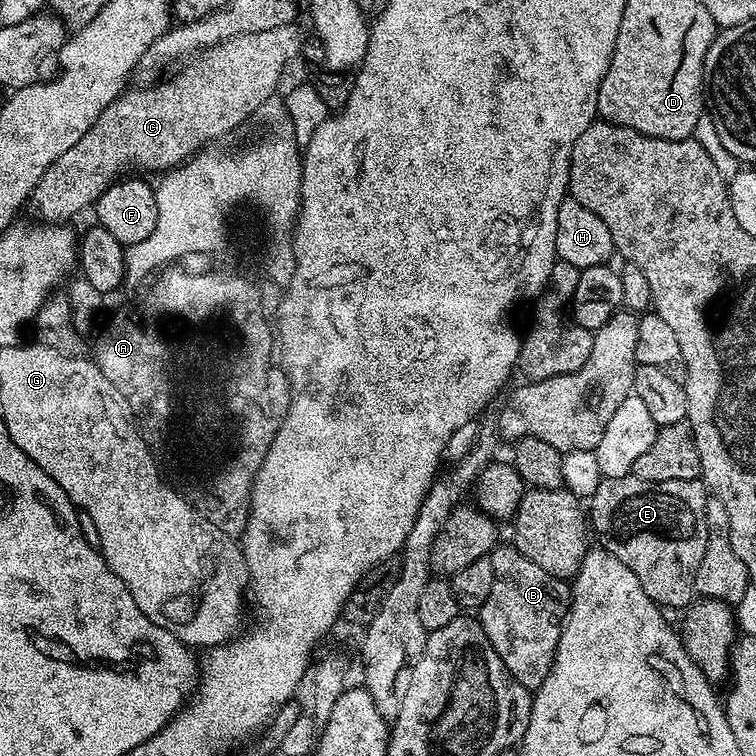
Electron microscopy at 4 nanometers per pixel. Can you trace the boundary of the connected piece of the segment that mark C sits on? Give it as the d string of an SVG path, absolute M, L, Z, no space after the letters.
M291 23L274 26L270 30L258 30L258 34L235 36L213 48L205 48L195 59L185 63L185 68L177 76L149 83L152 84L149 88L133 87L125 91L113 104L106 106L106 110L98 114L94 126L90 126L90 130L82 134L82 138L78 138L78 142L74 142L74 146L62 154L62 158L55 160L46 174L42 174L38 186L32 191L30 208L32 204L33 210L41 216L39 219L49 224L71 221L71 216L78 215L83 208L91 209L96 199L121 179L122 174L127 173L124 172L127 168L173 169L191 159L205 146L211 145L211 140L234 131L247 116L255 117L259 107L268 98L277 95L276 87L284 76L284 67L295 56L301 55L302 39L296 27L295 23Z

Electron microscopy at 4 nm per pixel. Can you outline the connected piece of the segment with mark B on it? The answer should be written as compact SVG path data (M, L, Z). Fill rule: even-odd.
M511 543L493 548L494 586L490 598L478 609L478 619L490 646L502 658L506 670L523 688L535 690L550 674L560 629L570 611L570 584L534 566Z

